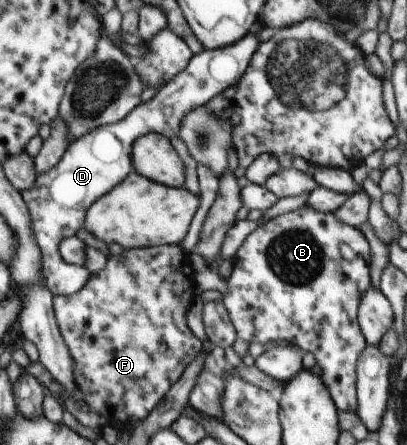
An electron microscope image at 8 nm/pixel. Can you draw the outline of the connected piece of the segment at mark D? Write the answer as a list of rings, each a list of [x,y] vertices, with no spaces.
[[[257,20],[247,35],[234,44],[193,54],[188,66],[159,88],[150,100],[135,106],[121,121],[97,126],[68,143],[60,160],[50,170],[37,174],[34,182],[21,190],[32,221],[33,239],[40,249],[41,279],[53,295],[74,295],[91,275],[84,266],[64,262],[59,244],[62,239],[74,237],[83,228],[88,206],[114,188],[132,170],[131,148],[134,142],[151,132],[167,138],[176,137],[187,113],[208,103],[225,88],[232,87],[245,74],[249,60],[260,46],[254,37],[260,28],[261,23]]]

